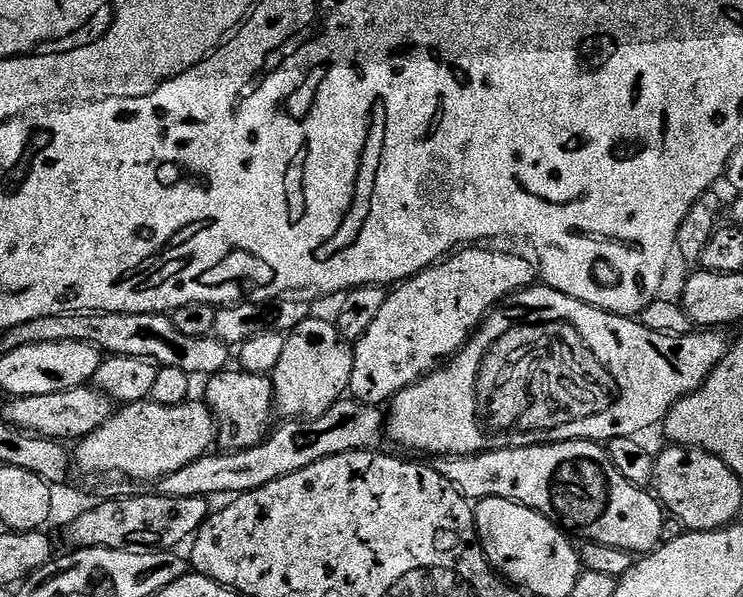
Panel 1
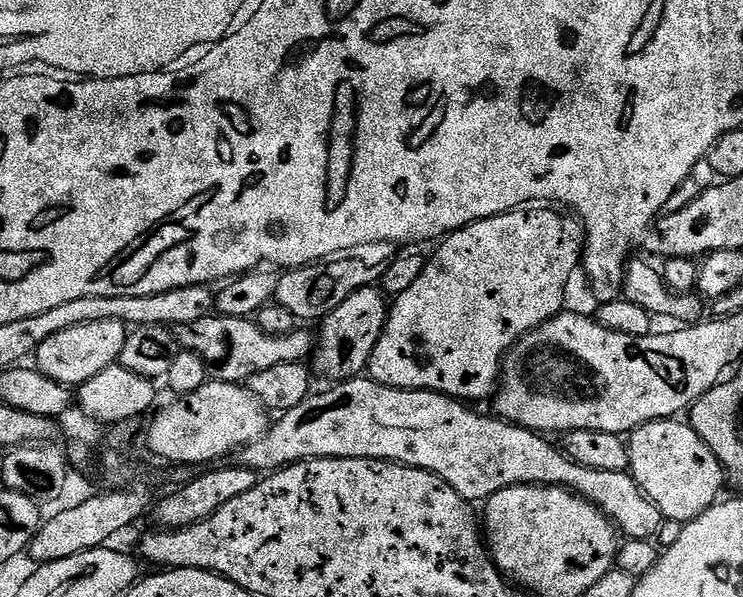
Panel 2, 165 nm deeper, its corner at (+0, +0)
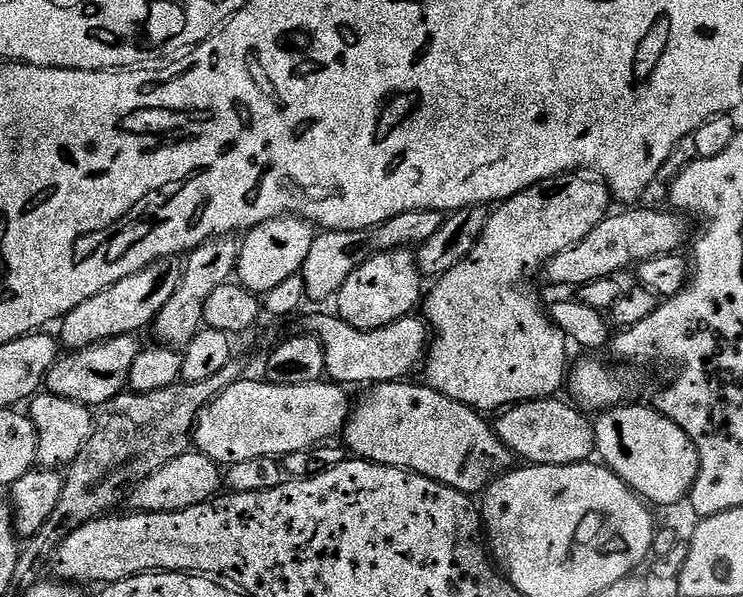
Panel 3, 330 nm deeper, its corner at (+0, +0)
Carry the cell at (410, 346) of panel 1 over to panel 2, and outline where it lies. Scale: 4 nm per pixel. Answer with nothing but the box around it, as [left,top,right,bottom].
[366,206,584,402]

